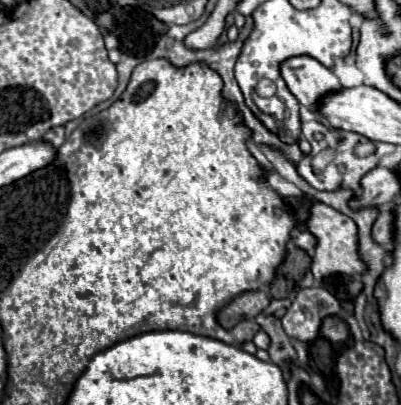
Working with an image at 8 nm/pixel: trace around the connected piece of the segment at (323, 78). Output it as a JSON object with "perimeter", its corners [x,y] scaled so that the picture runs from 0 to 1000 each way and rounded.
{"perimeter":[[[746,136],[746,141],[726,141],[726,146],[706,151],[701,156],[701,190],[711,195],[721,225],[741,240],[741,249],[776,274],[791,274],[791,269],[781,269],[781,259],[791,254],[791,240],[800,240],[800,230],[820,230],[820,220],[850,215],[835,180],[820,165],[810,165],[805,156],[796,156],[786,141],[771,141],[771,136]]]}

